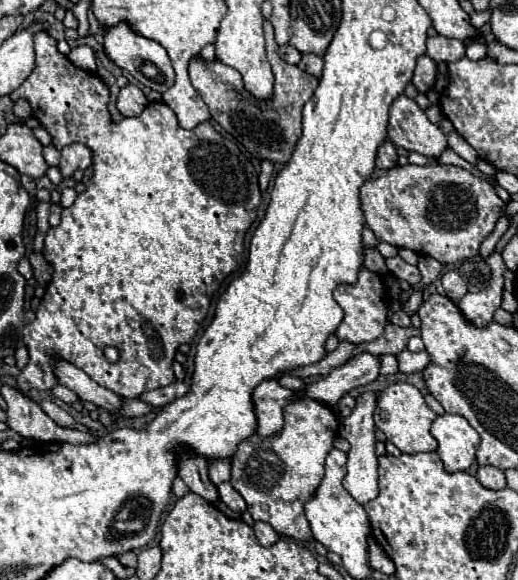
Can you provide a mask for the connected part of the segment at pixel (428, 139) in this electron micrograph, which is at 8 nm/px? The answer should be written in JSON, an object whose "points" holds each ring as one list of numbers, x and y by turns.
{"points":[[404,94,398,96,390,107,388,138,408,152,420,152,430,158,438,158,448,148,442,130,434,126,424,110]]}

